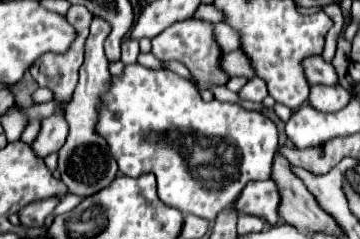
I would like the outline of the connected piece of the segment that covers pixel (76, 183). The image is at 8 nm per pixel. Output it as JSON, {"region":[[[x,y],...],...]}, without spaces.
{"region":[[[95,17],[91,23],[91,33],[85,43],[85,63],[79,71],[79,83],[75,87],[75,93],[65,107],[67,123],[69,123],[69,137],[65,145],[59,149],[59,171],[61,181],[67,185],[69,193],[87,197],[95,195],[97,191],[111,185],[111,181],[117,177],[117,161],[111,157],[111,149],[107,149],[107,141],[95,133],[95,125],[99,123],[99,97],[103,97],[103,89],[107,89],[107,81],[111,81],[109,63],[103,53],[103,43],[107,35],[111,33],[111,25],[103,21],[103,17]]]}

